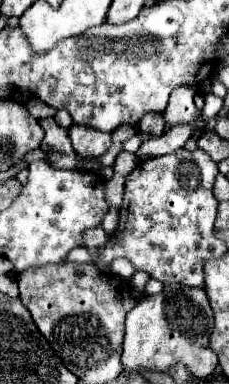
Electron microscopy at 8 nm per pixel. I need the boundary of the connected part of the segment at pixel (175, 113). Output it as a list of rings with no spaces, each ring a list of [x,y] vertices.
[[[180,85],[178,89],[174,89],[168,101],[168,107],[164,111],[164,119],[170,125],[178,125],[182,121],[190,123],[198,119],[200,111],[194,107],[194,95],[196,95],[196,89],[190,89],[190,85]]]

